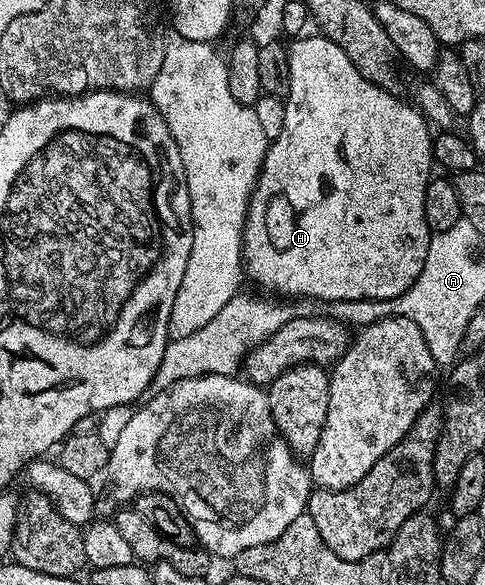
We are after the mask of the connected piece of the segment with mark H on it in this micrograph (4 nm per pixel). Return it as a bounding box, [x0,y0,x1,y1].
[243,34,433,300]

